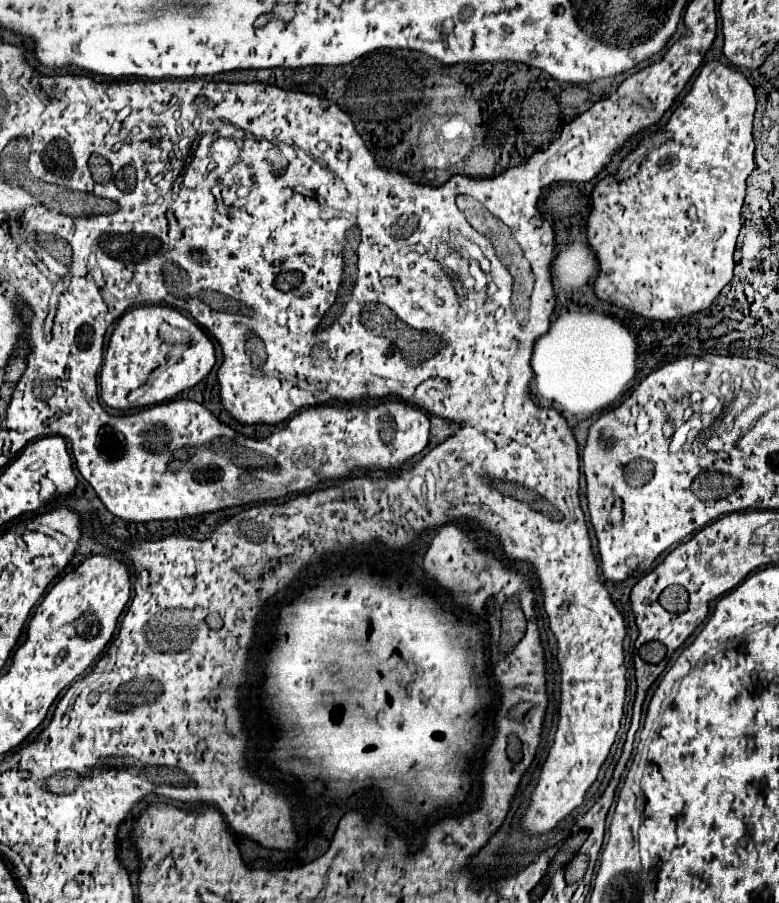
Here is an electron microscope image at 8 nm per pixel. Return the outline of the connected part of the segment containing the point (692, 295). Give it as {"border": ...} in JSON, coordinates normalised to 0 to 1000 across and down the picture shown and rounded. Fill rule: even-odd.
{"border":[[[910,66],[897,75],[897,82],[890,89],[887,100],[877,106],[874,115],[866,120],[866,124],[856,133],[854,142],[841,148],[825,151],[818,157],[818,162],[797,177],[792,190],[784,195],[777,195],[769,204],[764,204],[764,208],[759,213],[759,235],[754,241],[754,268],[769,290],[769,301],[766,301],[766,308],[761,315],[764,328],[769,332],[802,341],[813,348],[820,348],[820,350],[828,350],[836,354],[846,354],[846,357],[902,346],[920,332],[928,317],[933,317],[941,308],[941,295],[944,295],[941,279],[944,279],[944,266],[951,255],[951,228],[954,228],[954,219],[956,219],[956,199],[964,193],[964,188],[969,186],[969,179],[967,179],[967,164],[969,164],[967,124],[969,124],[969,104],[967,104],[967,95],[959,91],[956,82],[941,73],[931,73],[920,66]]]}

